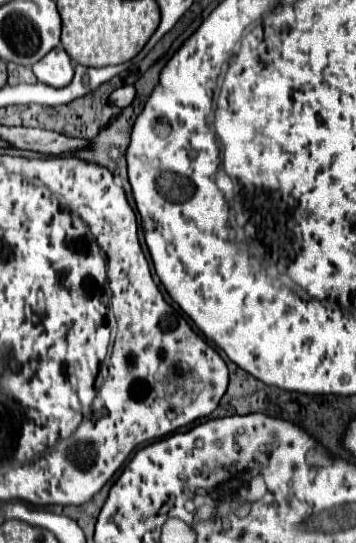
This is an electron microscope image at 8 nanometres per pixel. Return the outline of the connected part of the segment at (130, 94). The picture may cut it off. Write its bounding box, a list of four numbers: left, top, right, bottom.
[109,86,135,110]

